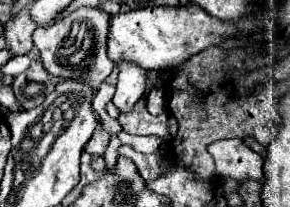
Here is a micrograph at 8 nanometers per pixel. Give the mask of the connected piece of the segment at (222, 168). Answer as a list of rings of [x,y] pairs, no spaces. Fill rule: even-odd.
[[[224,139],[208,145],[210,155],[216,161],[220,179],[260,179],[264,177],[262,157],[248,149],[242,139]]]

